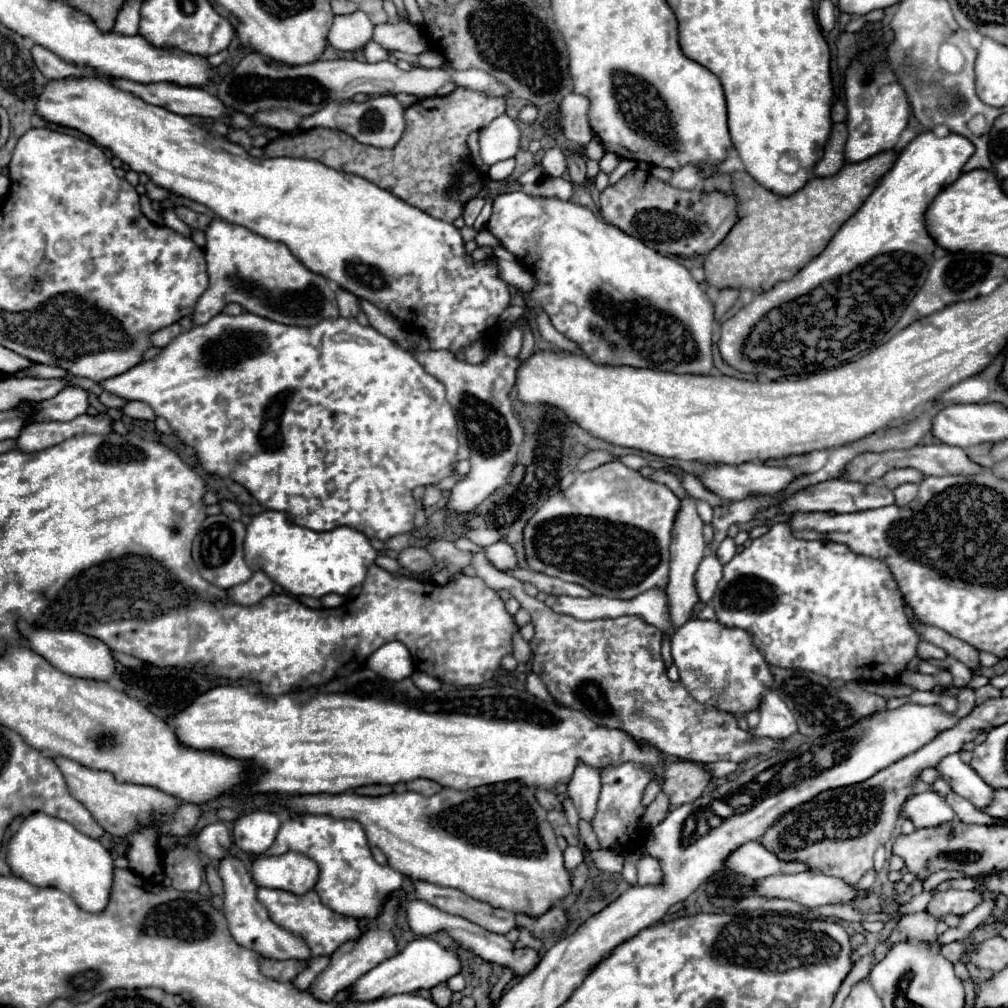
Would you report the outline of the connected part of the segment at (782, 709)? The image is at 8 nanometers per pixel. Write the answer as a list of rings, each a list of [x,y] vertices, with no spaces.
[[[768,692],[768,696],[764,696],[758,712],[760,712],[760,724],[754,730],[750,730],[754,736],[784,740],[794,732],[798,732],[792,712],[776,692]]]

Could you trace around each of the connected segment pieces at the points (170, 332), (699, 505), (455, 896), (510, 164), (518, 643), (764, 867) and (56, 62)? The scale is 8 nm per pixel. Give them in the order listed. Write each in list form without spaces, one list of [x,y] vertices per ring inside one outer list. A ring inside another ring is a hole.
[[[172,324],[172,326],[166,326],[166,328],[158,330],[158,332],[154,332],[154,334],[150,336],[150,342],[152,342],[152,346],[156,346],[156,348],[164,348],[164,346],[168,346],[180,332],[182,332],[180,324]]]
[[[694,500],[694,504],[696,504],[696,510],[698,510],[698,516],[700,516],[706,524],[712,522],[712,516],[714,516],[712,506],[710,506],[708,502],[704,502],[704,500]]]
[[[416,880],[414,890],[416,890],[416,898],[420,898],[420,900],[424,900],[424,902],[428,902],[448,914],[462,916],[462,918],[466,918],[466,920],[470,920],[490,932],[508,934],[516,926],[514,924],[516,916],[512,912],[492,908],[490,904],[478,902],[456,888],[444,888],[438,884]]]
[[[515,158],[500,161],[494,164],[494,166],[488,170],[488,176],[490,176],[490,179],[494,181],[505,180],[512,174],[515,165]]]
[[[514,634],[514,658],[520,664],[526,664],[532,658],[532,648],[520,634]]]
[[[748,842],[740,846],[726,864],[732,872],[752,878],[752,880],[764,880],[768,876],[776,874],[798,874],[808,872],[810,866],[800,860],[782,860],[770,850],[766,850],[760,842]]]
[[[42,46],[32,48],[32,58],[36,60],[36,66],[40,68],[40,72],[48,80],[66,80],[66,78],[82,78],[84,76],[80,66],[64,62],[54,52],[50,52],[50,50],[42,48]]]

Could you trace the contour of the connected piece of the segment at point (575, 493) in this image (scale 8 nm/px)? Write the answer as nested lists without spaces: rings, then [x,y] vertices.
[[[608,462],[590,472],[578,474],[568,490],[552,496],[552,500],[546,500],[544,508],[532,516],[524,528],[526,562],[536,572],[580,584],[598,596],[632,600],[652,588],[664,590],[668,584],[670,564],[668,548],[678,512],[680,498],[666,484],[652,482],[638,470],[620,462]]]

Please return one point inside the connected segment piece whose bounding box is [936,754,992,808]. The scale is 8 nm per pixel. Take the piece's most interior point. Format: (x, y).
(964, 781)

